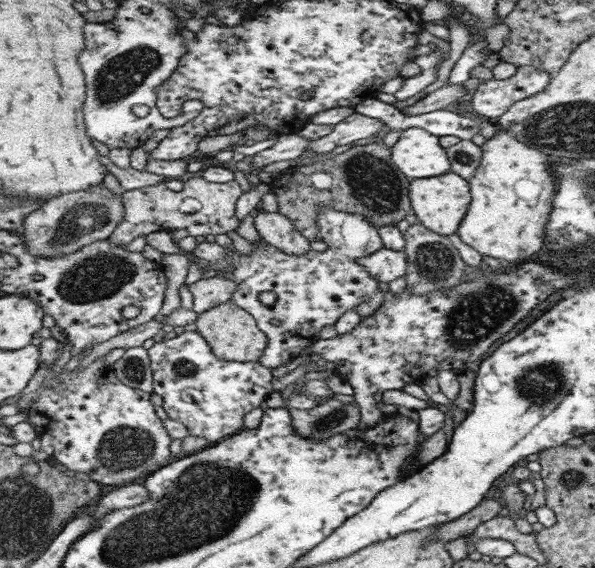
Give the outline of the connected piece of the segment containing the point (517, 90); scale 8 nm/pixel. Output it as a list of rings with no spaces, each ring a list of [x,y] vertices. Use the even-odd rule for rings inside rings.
[[[516,66],[515,74],[507,79],[480,83],[471,99],[471,106],[494,122],[514,103],[545,90],[550,78],[552,74],[540,68]]]

